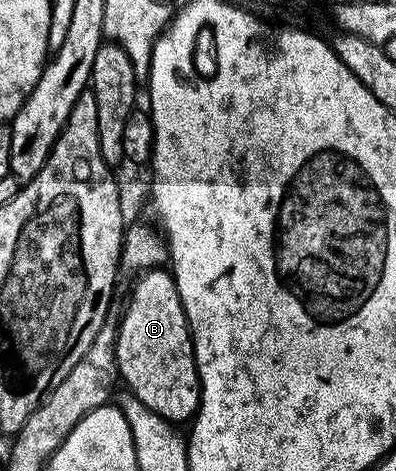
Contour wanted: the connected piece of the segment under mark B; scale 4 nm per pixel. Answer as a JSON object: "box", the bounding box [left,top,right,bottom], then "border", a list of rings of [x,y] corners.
{"box":[117,269,201,425],"border":[[[154,269],[151,271],[142,271],[136,276],[137,284],[133,287],[133,292],[129,295],[129,308],[122,313],[121,319],[117,323],[117,369],[123,383],[126,383],[128,390],[139,401],[143,401],[143,405],[147,405],[147,409],[151,409],[157,415],[163,416],[164,419],[172,421],[174,424],[181,425],[181,422],[192,420],[197,413],[197,408],[201,405],[201,378],[197,372],[197,362],[193,356],[193,336],[189,334],[189,322],[185,320],[185,310],[181,304],[181,298],[177,292],[177,280],[172,274],[165,269]]]}

